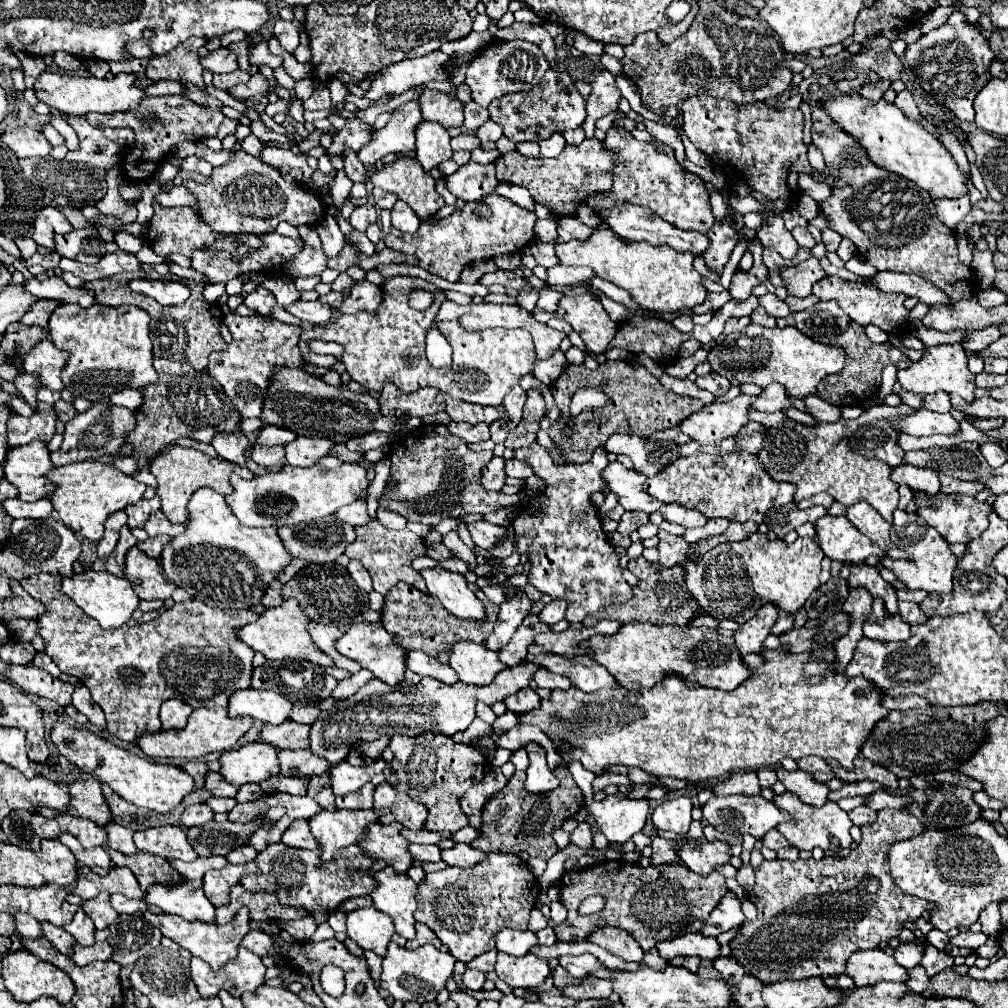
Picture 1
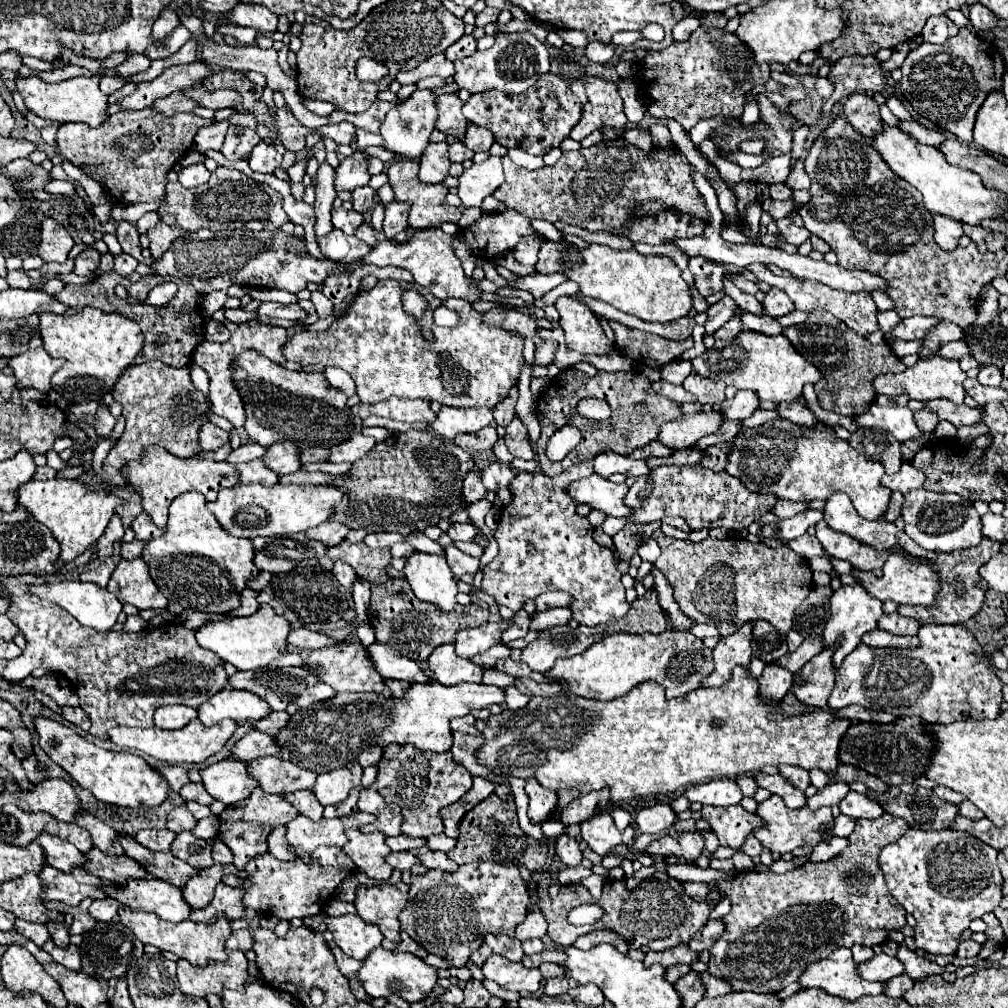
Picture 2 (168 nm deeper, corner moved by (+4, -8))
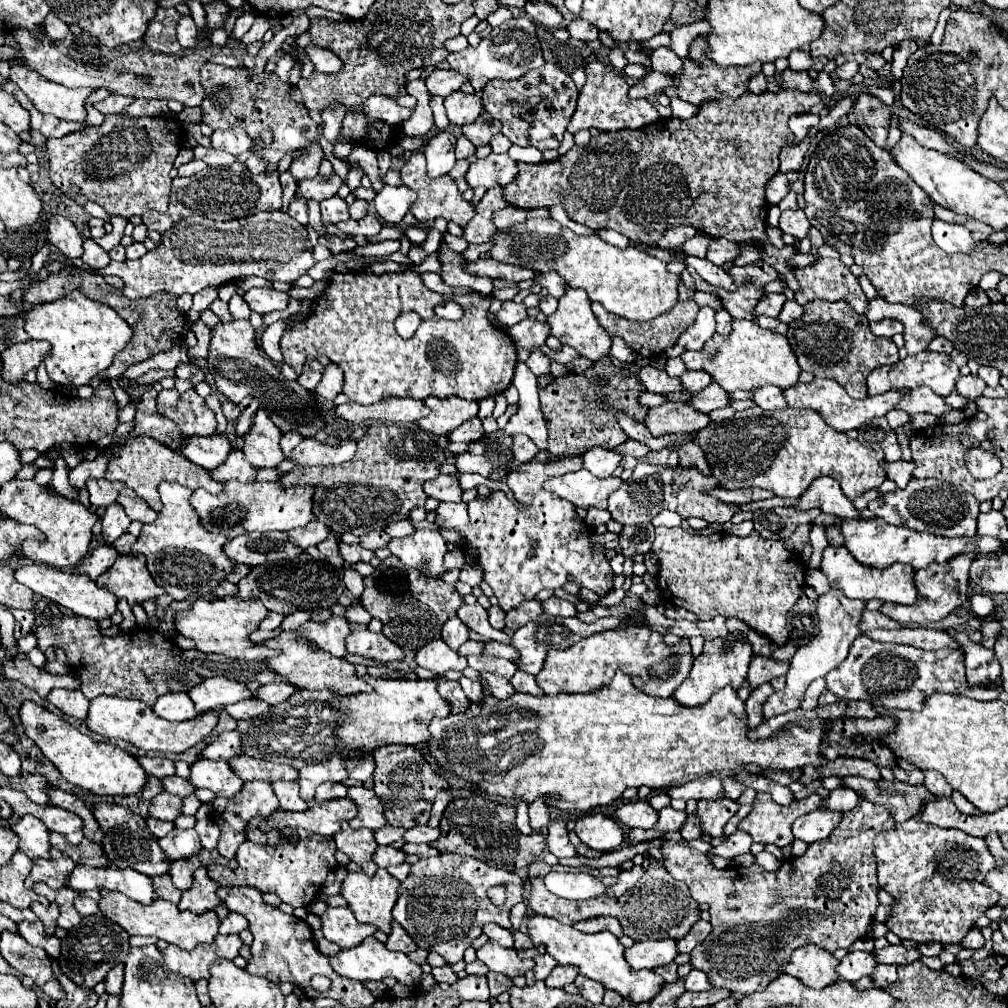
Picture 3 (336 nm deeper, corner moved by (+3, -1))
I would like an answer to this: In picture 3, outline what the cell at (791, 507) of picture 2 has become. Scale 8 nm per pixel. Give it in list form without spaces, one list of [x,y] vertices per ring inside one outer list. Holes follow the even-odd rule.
[[[714,487],[714,489],[706,489],[706,495],[712,495],[724,503],[750,503],[750,501],[758,501],[758,499],[770,499],[770,491],[764,489],[736,489],[736,491],[726,491],[722,487]]]

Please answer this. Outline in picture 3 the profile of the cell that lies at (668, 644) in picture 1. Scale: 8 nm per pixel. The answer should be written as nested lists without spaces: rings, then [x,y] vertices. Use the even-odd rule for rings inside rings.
[[[628,627],[592,633],[564,651],[550,651],[544,659],[542,671],[536,675],[536,683],[546,695],[558,693],[586,693],[606,685],[616,671],[632,677],[632,685],[650,697],[670,697],[672,691],[686,679],[690,665],[694,663],[688,639],[676,645],[666,645],[662,635],[650,627]]]

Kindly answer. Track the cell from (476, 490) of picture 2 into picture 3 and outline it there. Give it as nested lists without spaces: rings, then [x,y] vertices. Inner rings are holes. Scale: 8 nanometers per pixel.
[[[438,475],[436,479],[430,479],[424,483],[424,493],[428,497],[434,497],[438,501],[460,501],[462,489],[458,485],[456,475]]]

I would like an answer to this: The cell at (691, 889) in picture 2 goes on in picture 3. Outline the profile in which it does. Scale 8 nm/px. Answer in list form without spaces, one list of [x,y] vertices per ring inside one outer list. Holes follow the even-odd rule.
[[[860,801],[858,807],[852,811],[842,813],[840,823],[834,827],[834,831],[808,847],[806,855],[802,857],[788,857],[782,861],[782,867],[774,873],[762,869],[758,863],[752,863],[750,867],[730,865],[726,869],[716,869],[710,865],[708,857],[690,845],[686,841],[664,841],[660,851],[664,857],[666,871],[678,879],[684,881],[692,893],[692,897],[708,907],[710,913],[710,925],[712,933],[706,941],[696,945],[690,953],[690,965],[692,969],[700,969],[708,975],[708,981],[712,987],[722,987],[734,993],[754,993],[758,989],[764,989],[766,983],[774,981],[782,971],[782,965],[786,963],[786,957],[798,947],[798,945],[822,945],[826,951],[836,951],[840,947],[850,947],[856,939],[864,937],[868,933],[868,927],[876,915],[878,909],[878,879],[876,879],[876,861],[872,851],[874,835],[880,831],[886,831],[894,825],[894,819],[882,805],[874,805],[868,801]]]

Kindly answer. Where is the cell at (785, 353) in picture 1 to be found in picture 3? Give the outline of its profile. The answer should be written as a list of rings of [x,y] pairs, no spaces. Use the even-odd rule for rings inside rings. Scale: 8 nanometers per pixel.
[[[734,319],[732,323],[734,327],[730,335],[714,335],[710,341],[706,341],[704,349],[684,351],[680,355],[688,371],[706,371],[724,391],[750,391],[762,385],[776,385],[780,389],[788,389],[798,383],[800,369],[786,337],[778,337],[776,333],[762,329],[756,321]]]

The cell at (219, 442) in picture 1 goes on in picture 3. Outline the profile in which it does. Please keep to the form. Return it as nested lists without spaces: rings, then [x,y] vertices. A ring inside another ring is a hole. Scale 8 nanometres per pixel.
[[[162,389],[158,393],[158,413],[174,421],[186,437],[210,437],[216,429],[214,411],[194,389],[188,389],[184,393],[176,389]]]

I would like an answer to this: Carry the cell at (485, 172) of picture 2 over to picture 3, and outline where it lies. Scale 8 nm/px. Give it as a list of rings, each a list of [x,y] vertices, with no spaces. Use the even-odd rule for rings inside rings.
[[[490,153],[486,159],[478,159],[476,163],[470,165],[466,173],[466,181],[472,189],[476,187],[504,187],[508,185],[514,177],[518,175],[518,165],[514,159],[510,159],[508,153],[496,155]]]

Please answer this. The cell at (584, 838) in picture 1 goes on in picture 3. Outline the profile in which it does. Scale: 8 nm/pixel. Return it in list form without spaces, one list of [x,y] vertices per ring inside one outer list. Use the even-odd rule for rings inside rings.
[[[564,821],[550,823],[546,845],[548,845],[548,851],[554,853],[558,859],[576,855],[576,847],[568,841],[568,831],[566,831],[566,823]]]

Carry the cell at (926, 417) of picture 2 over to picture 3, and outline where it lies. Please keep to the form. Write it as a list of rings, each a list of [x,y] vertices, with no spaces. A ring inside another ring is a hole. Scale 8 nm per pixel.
[[[894,409],[892,413],[886,415],[886,419],[888,419],[888,425],[890,425],[892,429],[896,429],[896,427],[900,427],[900,425],[906,425],[908,419],[910,419],[910,415],[908,415],[908,413],[902,413],[900,409]]]

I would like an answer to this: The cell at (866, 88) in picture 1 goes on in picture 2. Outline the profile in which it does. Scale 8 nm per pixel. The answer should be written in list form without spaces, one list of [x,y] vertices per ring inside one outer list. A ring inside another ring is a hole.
[[[861,92],[851,94],[845,100],[845,118],[849,124],[859,130],[863,136],[871,138],[875,132],[881,130],[881,116],[879,116],[879,106],[877,102]]]

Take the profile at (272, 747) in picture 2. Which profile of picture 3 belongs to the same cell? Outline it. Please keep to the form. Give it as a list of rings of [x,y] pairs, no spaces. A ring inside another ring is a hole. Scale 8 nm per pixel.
[[[226,731],[212,737],[200,753],[202,759],[210,761],[230,761],[236,755],[240,755],[240,733],[236,731]]]

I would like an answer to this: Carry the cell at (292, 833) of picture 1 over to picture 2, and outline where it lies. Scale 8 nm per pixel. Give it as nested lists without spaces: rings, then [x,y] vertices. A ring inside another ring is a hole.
[[[285,826],[275,828],[269,834],[269,854],[273,854],[279,860],[295,860],[297,858],[295,850],[289,846],[289,842],[285,838]]]

